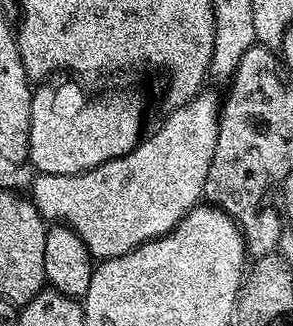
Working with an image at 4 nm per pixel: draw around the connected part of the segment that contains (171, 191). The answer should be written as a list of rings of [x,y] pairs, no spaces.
[[[203,90],[195,94],[187,104],[179,104],[169,109],[171,112],[167,114],[166,121],[155,130],[154,133],[147,135],[139,140],[138,145],[128,154],[124,154],[120,158],[112,158],[108,162],[104,162],[100,166],[96,166],[92,170],[84,170],[77,172],[71,176],[43,176],[35,175],[34,185],[28,191],[29,199],[34,201],[38,208],[38,213],[42,215],[42,219],[47,222],[61,222],[69,227],[72,231],[80,236],[91,255],[99,261],[114,258],[120,254],[128,254],[132,249],[139,248],[144,242],[154,240],[157,236],[168,234],[175,226],[188,215],[191,208],[195,207],[203,199],[204,182],[208,178],[208,166],[212,166],[212,154],[216,154],[216,138],[218,137],[218,113],[220,111],[220,96],[209,90]]]

